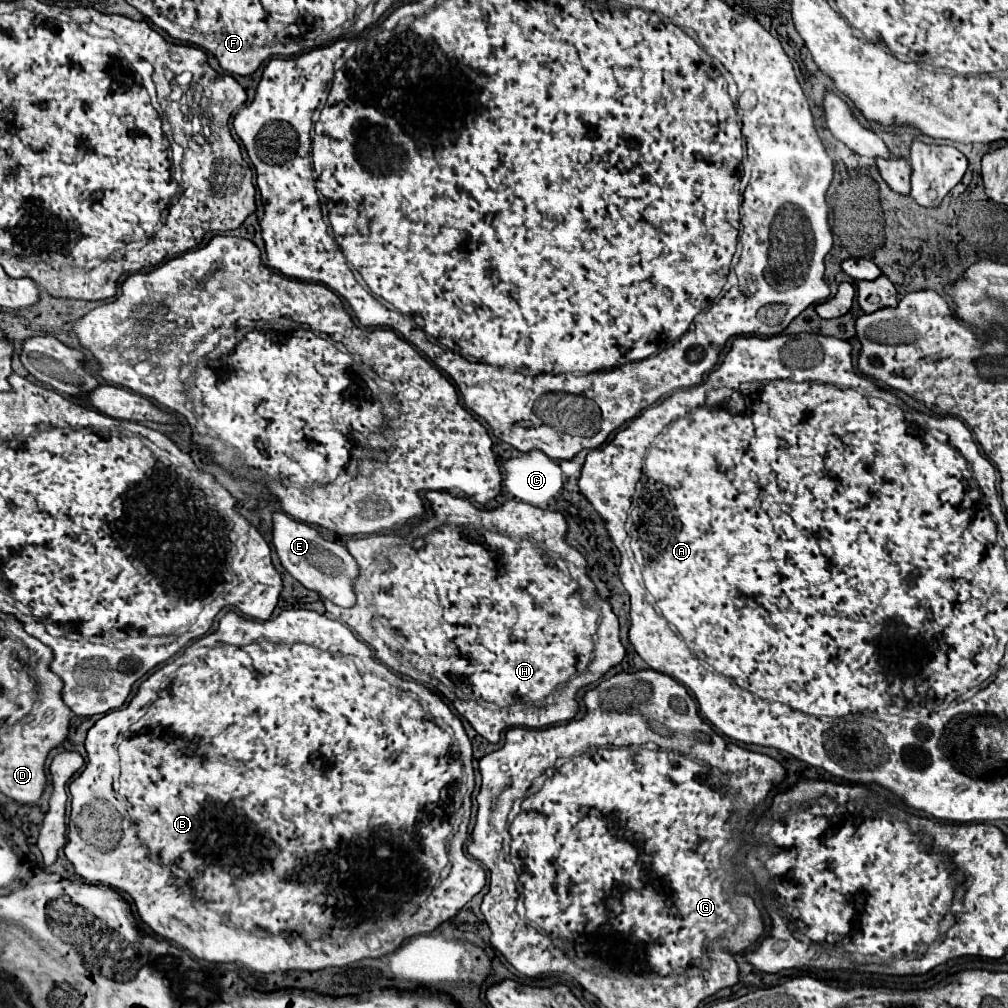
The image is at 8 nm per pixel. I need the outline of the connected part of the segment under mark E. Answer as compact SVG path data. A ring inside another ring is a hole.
M279 511L273 515L273 545L277 549L281 565L307 589L319 593L321 599L331 599L335 605L355 605L353 579L357 579L359 569L355 559L339 541L329 541L317 531L317 527L301 523L289 517L287 513Z

